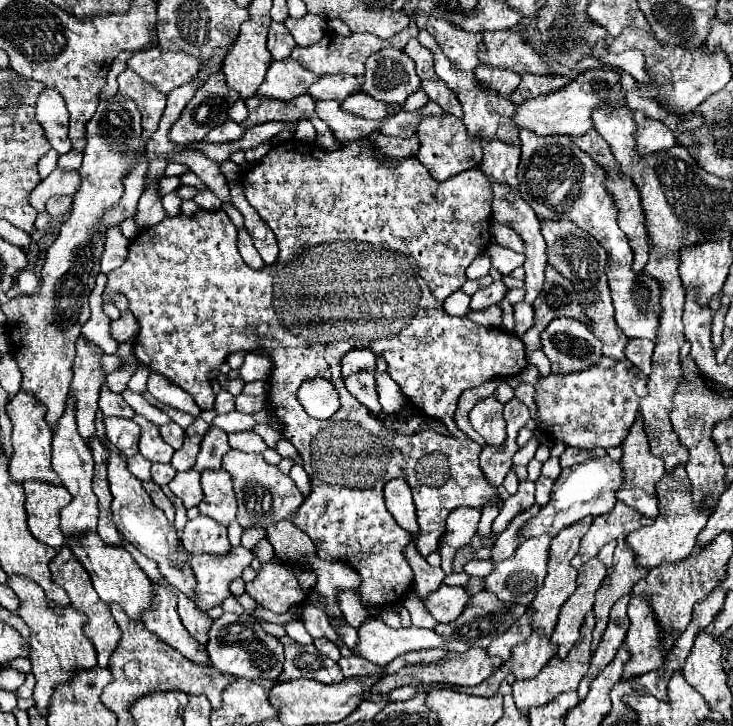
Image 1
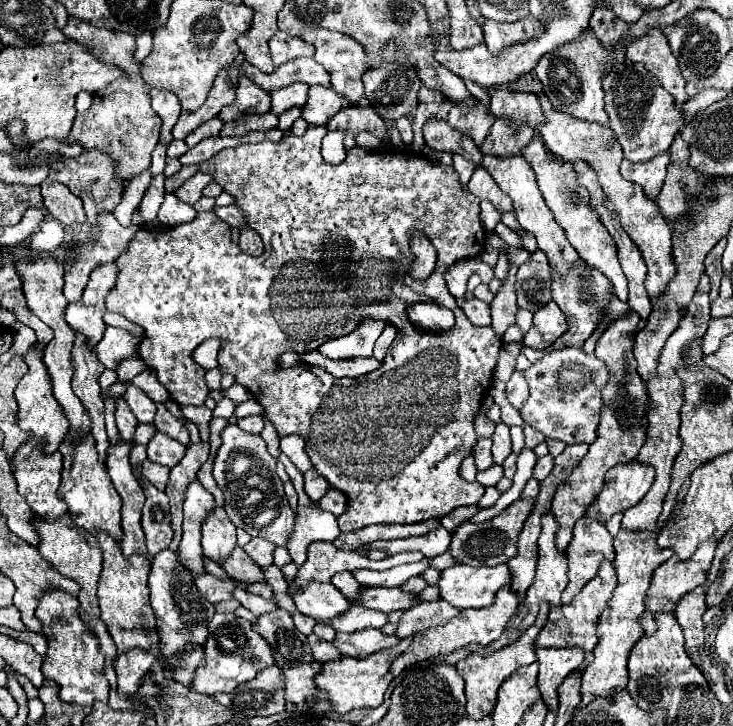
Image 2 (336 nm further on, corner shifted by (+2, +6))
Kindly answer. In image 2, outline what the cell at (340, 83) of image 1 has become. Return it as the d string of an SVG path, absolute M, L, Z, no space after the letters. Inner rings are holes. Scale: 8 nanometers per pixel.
M293 83L289 87L275 89L271 93L271 101L273 101L271 113L281 115L289 107L303 107L307 101L307 91L309 91L309 85L305 85L305 83Z

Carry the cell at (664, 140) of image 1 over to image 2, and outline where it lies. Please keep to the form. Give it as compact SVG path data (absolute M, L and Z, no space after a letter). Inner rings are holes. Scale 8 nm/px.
M669 151L659 153L653 159L641 161L641 163L631 163L631 161L623 159L621 175L627 181L633 181L633 183L641 185L649 199L655 199L659 195L659 191L661 191L667 163L669 163Z

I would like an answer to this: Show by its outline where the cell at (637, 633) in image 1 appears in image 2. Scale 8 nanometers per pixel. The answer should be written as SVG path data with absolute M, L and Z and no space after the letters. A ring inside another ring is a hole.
M705 541L699 545L699 549L695 551L695 555L689 559L689 561L677 561L677 557L671 557L669 561L665 561L663 565L659 565L655 571L653 571L653 579L651 579L651 587L649 587L649 593L645 597L645 613L639 617L639 623L641 627L645 629L645 635L653 635L653 631L657 629L657 623L655 623L655 613L675 613L677 609L677 601L689 593L691 589L695 589L697 585L703 585L705 583L705 577L707 577L707 571L711 567L711 561L713 561L713 555L715 555L715 547L717 547L717 541Z

